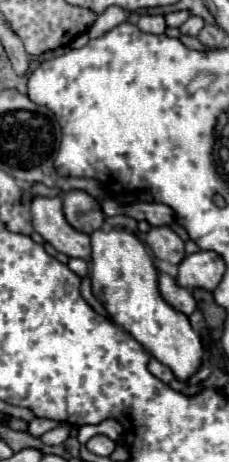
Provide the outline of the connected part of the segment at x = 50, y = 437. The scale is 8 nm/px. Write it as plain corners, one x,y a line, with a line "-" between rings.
61,423
56,428
44,433
40,440
49,446
59,445
70,435
71,427
69,424

